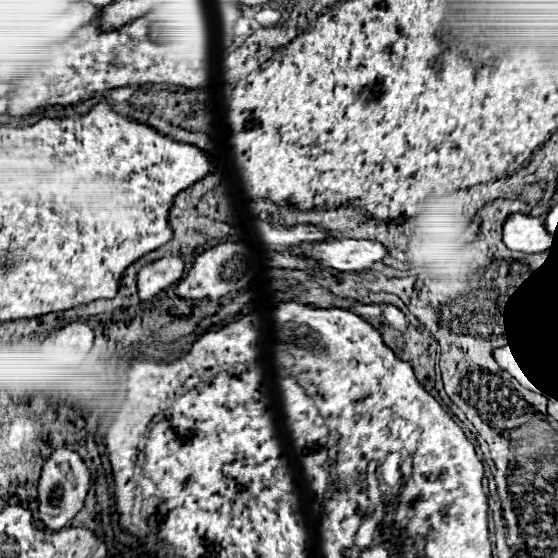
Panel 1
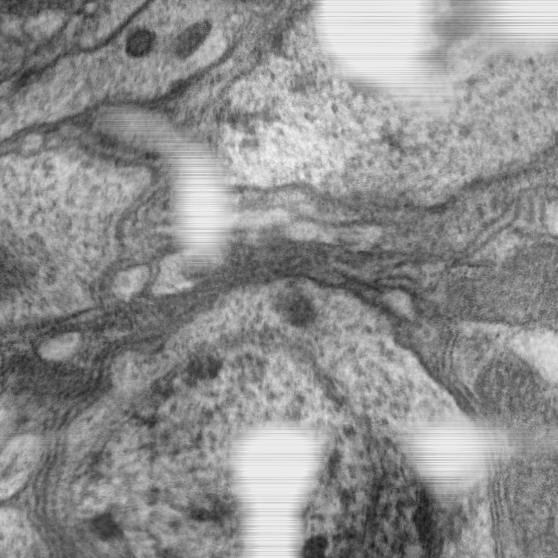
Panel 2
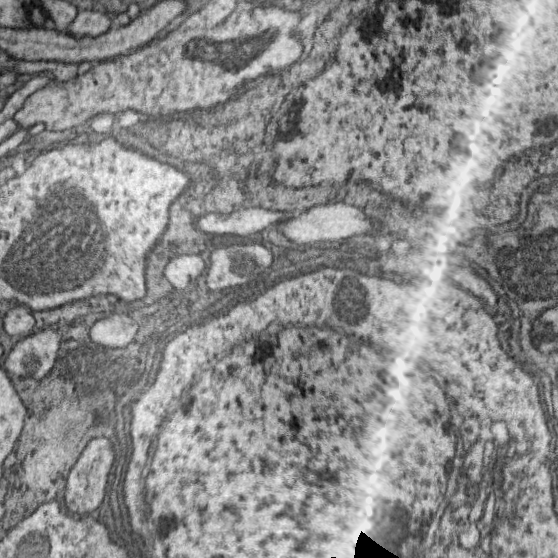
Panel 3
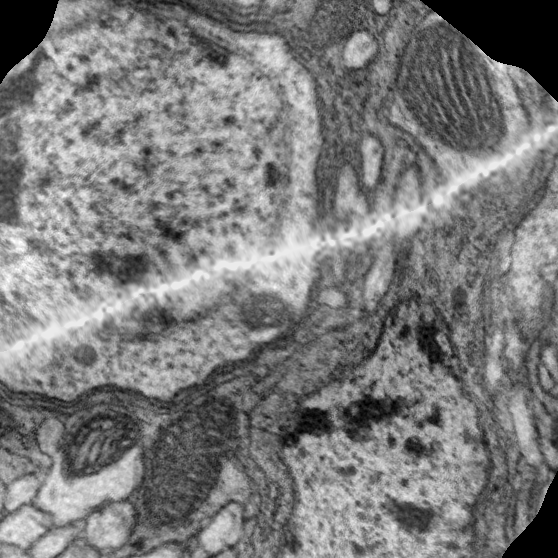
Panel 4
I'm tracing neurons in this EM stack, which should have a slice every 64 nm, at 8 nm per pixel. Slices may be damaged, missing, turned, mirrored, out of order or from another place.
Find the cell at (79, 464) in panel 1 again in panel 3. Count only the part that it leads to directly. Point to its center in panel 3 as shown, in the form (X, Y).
(87, 482)

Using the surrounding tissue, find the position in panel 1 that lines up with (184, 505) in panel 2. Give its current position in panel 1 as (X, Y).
(207, 485)

